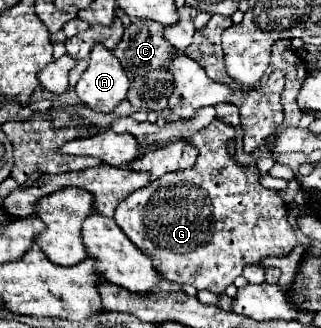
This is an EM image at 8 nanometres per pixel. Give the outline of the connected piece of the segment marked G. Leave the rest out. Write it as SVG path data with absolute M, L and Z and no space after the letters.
M213 120L209 126L197 134L185 138L185 142L195 142L199 156L193 168L183 172L171 172L151 182L149 186L133 192L115 210L117 226L127 234L127 238L149 254L153 268L163 274L165 280L177 284L193 284L197 290L209 290L221 294L241 270L249 264L259 264L267 256L287 256L297 246L297 236L287 220L285 202L275 190L267 190L259 184L257 166L241 166L227 152L227 140L235 136L235 128Z

